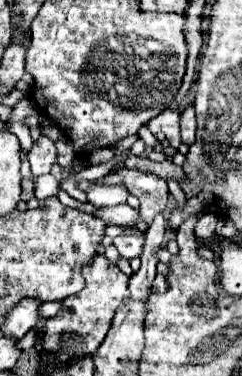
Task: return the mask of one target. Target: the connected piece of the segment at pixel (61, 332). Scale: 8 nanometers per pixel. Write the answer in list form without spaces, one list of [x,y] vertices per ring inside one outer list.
[[[103,254],[93,256],[93,262],[89,262],[89,266],[85,266],[83,270],[83,278],[85,288],[61,300],[61,310],[53,318],[49,318],[39,332],[39,346],[51,356],[59,354],[67,356],[67,360],[93,356],[97,352],[97,346],[103,342],[117,308],[129,295],[129,278]]]

